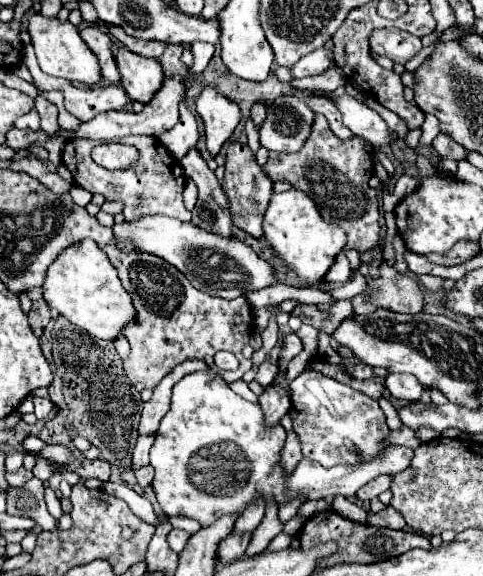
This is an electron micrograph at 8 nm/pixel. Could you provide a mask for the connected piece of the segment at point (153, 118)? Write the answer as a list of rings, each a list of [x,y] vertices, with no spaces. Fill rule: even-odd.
[[[167,78],[165,84],[161,86],[161,90],[153,96],[153,102],[149,102],[149,106],[145,106],[145,110],[141,114],[133,114],[131,110],[113,110],[113,112],[103,112],[97,114],[95,118],[83,122],[79,126],[77,132],[69,132],[67,136],[81,136],[81,138],[95,138],[95,140],[115,140],[115,138],[123,138],[123,136],[135,136],[135,134],[147,134],[147,136],[161,136],[163,132],[171,130],[177,120],[179,120],[179,102],[183,100],[185,94],[185,82],[183,78]]]

